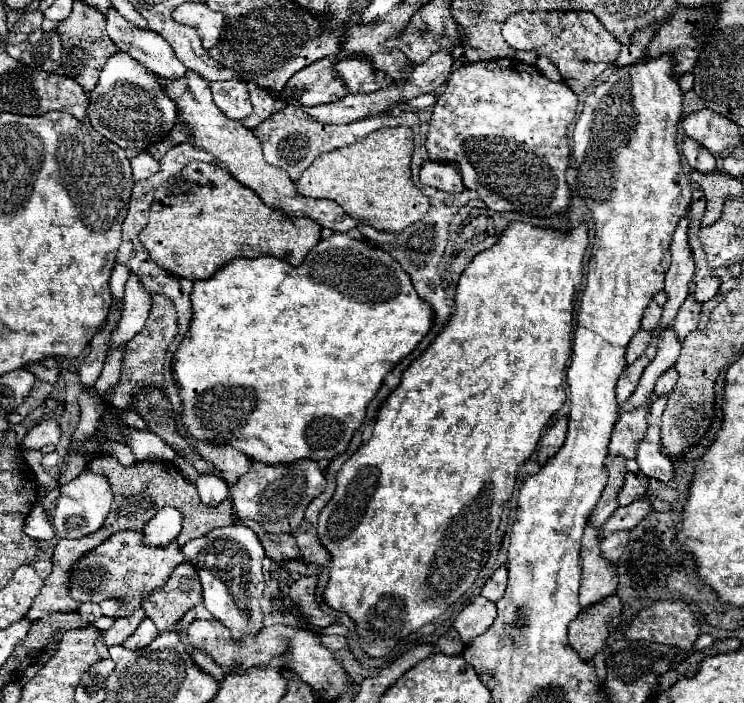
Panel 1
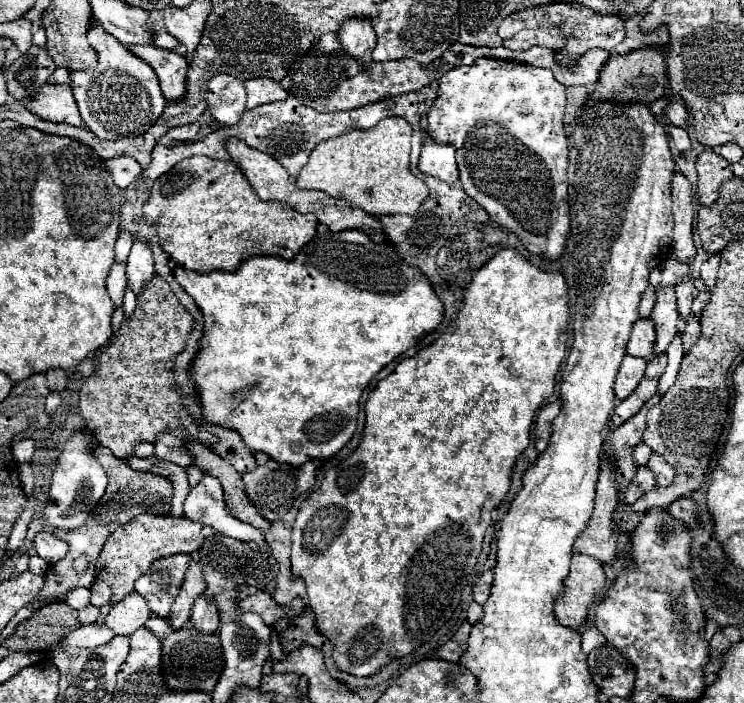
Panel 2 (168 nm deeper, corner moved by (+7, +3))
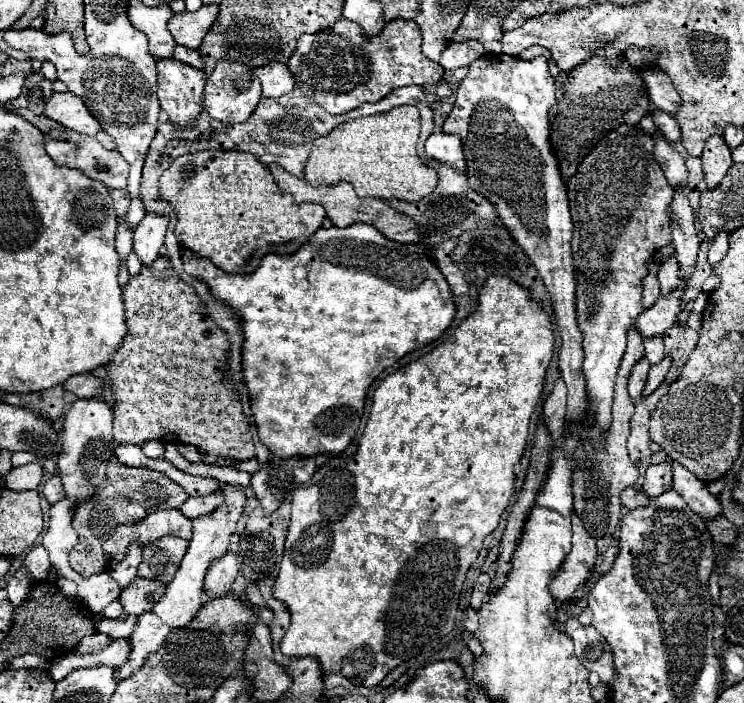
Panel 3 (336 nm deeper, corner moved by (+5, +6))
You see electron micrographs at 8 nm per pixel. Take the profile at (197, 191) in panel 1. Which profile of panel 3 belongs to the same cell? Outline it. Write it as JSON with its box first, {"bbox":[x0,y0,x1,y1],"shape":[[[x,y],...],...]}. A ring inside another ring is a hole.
{"bbox":[159,150,325,274],"shape":[[[205,150],[205,152],[195,152],[195,154],[179,156],[179,158],[161,174],[161,178],[159,178],[159,196],[161,196],[161,200],[169,202],[169,204],[173,206],[175,214],[177,214],[177,226],[175,226],[175,236],[177,236],[177,240],[179,240],[185,248],[189,248],[195,256],[199,256],[199,258],[209,258],[209,260],[213,260],[215,266],[219,266],[221,270],[231,272],[231,274],[251,274],[251,272],[259,266],[261,258],[263,258],[267,252],[277,252],[277,254],[293,254],[293,252],[297,252],[297,250],[301,248],[301,244],[305,244],[305,242],[321,228],[321,222],[323,222],[323,218],[325,218],[325,210],[323,210],[319,204],[295,204],[295,202],[293,202],[293,196],[287,194],[287,192],[283,192],[283,190],[273,182],[273,176],[269,174],[267,166],[265,166],[265,164],[259,164],[257,158],[253,158],[251,154],[245,154],[245,152],[221,152],[221,150],[215,150],[215,152],[209,150],[209,152],[207,152],[207,150]]]}

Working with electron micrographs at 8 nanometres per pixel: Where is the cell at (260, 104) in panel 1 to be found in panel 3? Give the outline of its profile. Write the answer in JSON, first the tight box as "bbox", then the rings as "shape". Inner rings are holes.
{"bbox":[255,62,295,98],"shape":[[[271,62],[263,68],[255,70],[255,76],[261,80],[261,88],[263,88],[263,98],[277,98],[283,96],[287,92],[293,90],[295,82],[293,76],[289,74],[289,68],[281,62]]]}

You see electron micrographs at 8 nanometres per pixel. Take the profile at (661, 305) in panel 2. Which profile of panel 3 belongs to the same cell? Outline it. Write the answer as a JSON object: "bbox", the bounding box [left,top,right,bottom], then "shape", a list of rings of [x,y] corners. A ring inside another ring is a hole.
{"bbox":[657,258,679,296],"shape":[[[667,258],[661,266],[661,270],[657,272],[659,276],[659,284],[661,284],[661,296],[669,296],[671,292],[677,290],[679,286],[679,270],[677,270],[677,260],[675,258]]]}

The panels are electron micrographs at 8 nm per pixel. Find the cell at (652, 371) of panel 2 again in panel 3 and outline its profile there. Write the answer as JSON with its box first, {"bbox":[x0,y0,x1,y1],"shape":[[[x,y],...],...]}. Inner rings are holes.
{"bbox":[643,336,665,364],"shape":[[[657,336],[657,338],[649,338],[649,342],[643,342],[645,346],[645,358],[651,362],[651,364],[659,364],[665,356],[665,346],[663,346],[663,338]]]}

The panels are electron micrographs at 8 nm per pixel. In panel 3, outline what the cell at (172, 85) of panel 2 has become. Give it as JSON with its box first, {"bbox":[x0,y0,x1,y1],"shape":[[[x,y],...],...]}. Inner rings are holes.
{"bbox":[157,58,205,124],"shape":[[[157,58],[157,96],[165,118],[173,124],[191,124],[203,108],[205,74],[175,58]]]}

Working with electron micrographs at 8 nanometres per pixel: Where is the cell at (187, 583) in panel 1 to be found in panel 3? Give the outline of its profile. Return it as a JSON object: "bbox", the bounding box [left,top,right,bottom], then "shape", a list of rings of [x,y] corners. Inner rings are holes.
{"bbox":[137,538,189,584],"shape":[[[161,538],[161,542],[153,542],[153,546],[143,550],[143,562],[139,564],[137,576],[169,584],[185,556],[187,544],[189,542],[183,538]]]}

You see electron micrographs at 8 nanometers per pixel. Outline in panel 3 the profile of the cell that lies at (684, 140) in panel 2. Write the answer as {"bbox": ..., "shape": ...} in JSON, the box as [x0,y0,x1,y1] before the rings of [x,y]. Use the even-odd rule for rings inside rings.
{"bbox":[651,110,681,142],"shape":[[[651,110],[651,114],[653,114],[653,120],[655,120],[657,128],[661,130],[661,134],[663,134],[669,142],[681,142],[681,128],[679,128],[677,120],[675,120],[671,114],[657,112],[657,110]]]}

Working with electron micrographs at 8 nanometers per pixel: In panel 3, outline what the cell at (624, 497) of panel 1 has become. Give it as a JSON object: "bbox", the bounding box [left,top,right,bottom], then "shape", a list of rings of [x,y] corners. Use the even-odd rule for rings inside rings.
{"bbox":[641,464,673,498],"shape":[[[651,464],[645,470],[645,478],[643,478],[641,490],[649,498],[655,498],[657,494],[663,494],[665,490],[669,490],[671,482],[673,482],[673,472],[669,470],[669,466],[665,466],[665,464]]]}

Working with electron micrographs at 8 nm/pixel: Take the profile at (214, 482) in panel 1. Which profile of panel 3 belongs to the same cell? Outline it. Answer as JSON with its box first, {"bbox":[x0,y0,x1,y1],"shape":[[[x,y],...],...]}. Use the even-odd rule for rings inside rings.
{"bbox":[181,490,223,518],"shape":[[[215,490],[211,494],[205,494],[205,496],[191,496],[187,498],[187,502],[181,506],[181,512],[187,516],[187,518],[199,518],[199,516],[207,516],[211,512],[215,512],[215,508],[219,508],[223,504],[223,492],[221,490]]]}

